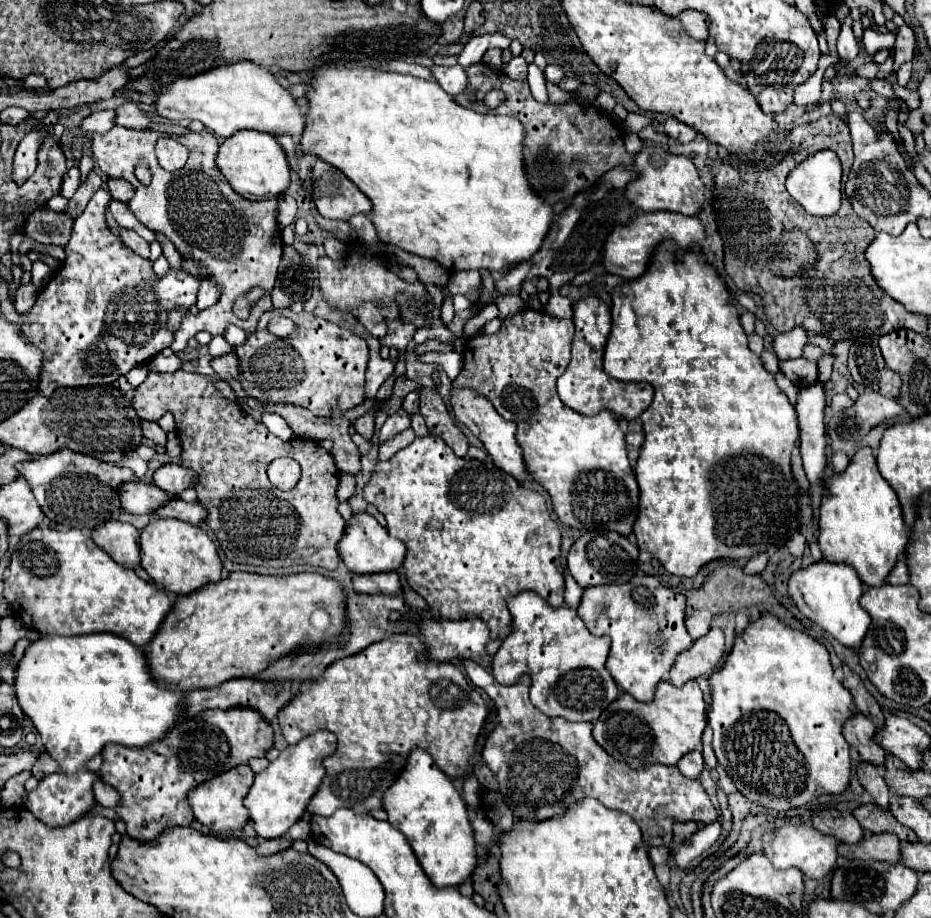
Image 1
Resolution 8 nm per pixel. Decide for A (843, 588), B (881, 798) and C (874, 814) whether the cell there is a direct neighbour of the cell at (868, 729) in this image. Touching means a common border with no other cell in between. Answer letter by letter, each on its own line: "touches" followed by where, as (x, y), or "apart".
A: apart
B: touches (871, 763)
C: apart

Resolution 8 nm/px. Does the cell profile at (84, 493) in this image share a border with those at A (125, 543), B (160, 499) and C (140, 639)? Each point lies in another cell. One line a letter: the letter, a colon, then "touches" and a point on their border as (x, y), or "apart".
A: touches (103, 522)
B: touches (118, 495)
C: touches (77, 528)

